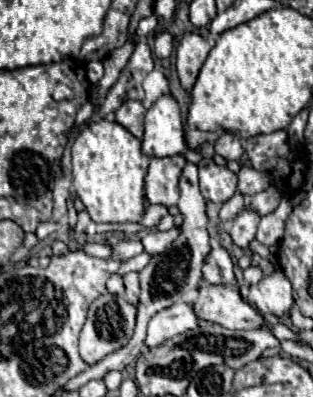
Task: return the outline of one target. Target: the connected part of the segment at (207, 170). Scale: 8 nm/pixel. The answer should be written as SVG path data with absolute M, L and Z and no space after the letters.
M202 159L198 163L198 171L200 171L200 191L204 199L212 203L224 203L234 195L236 175L230 169L216 165L212 159Z

